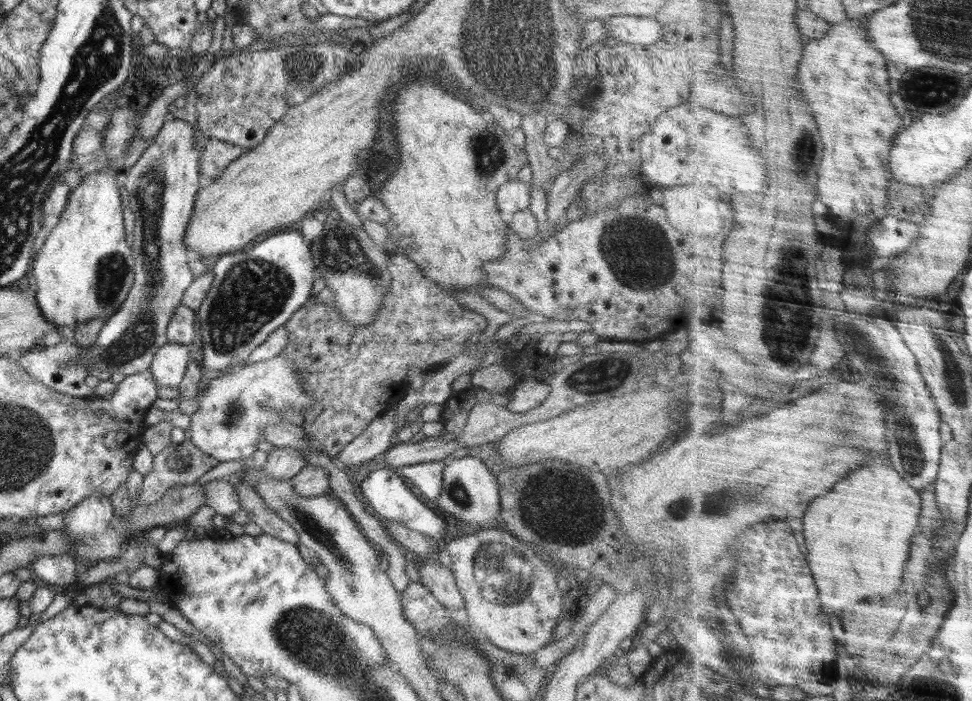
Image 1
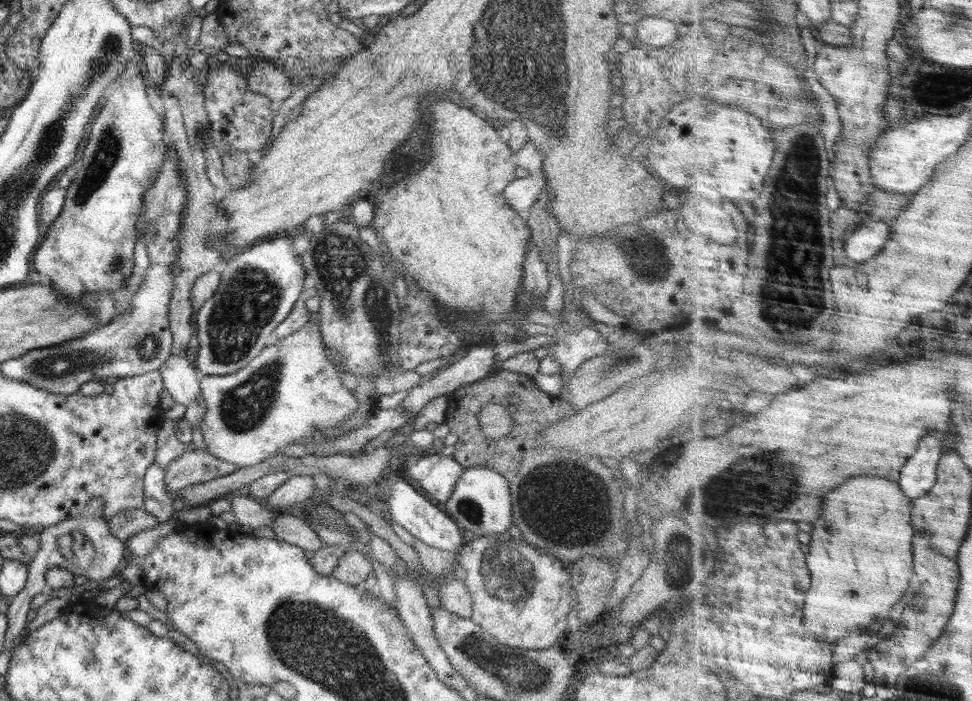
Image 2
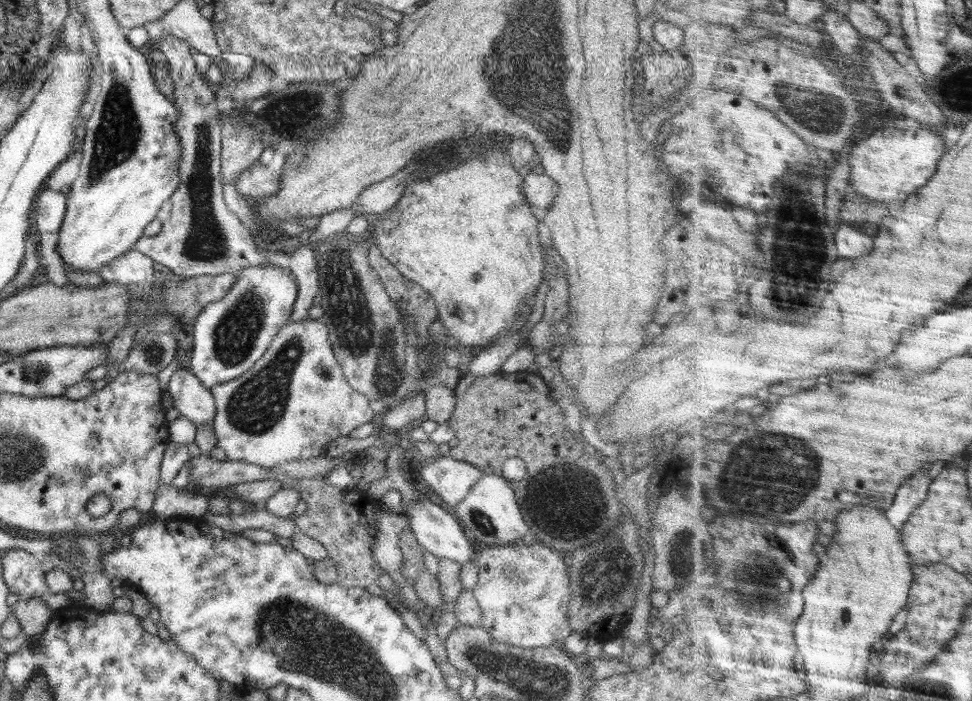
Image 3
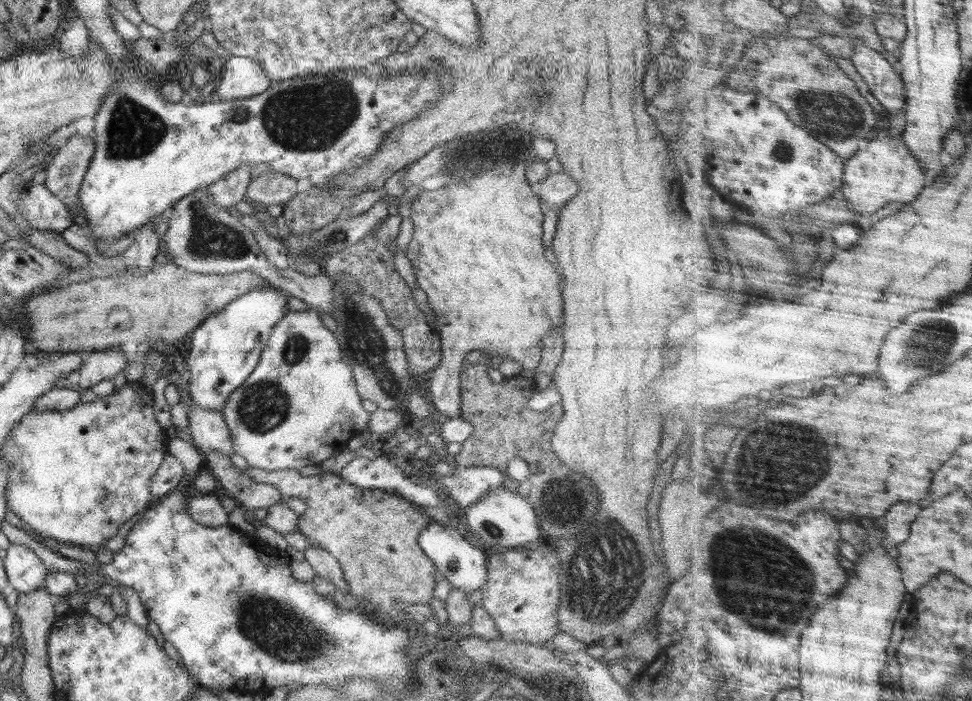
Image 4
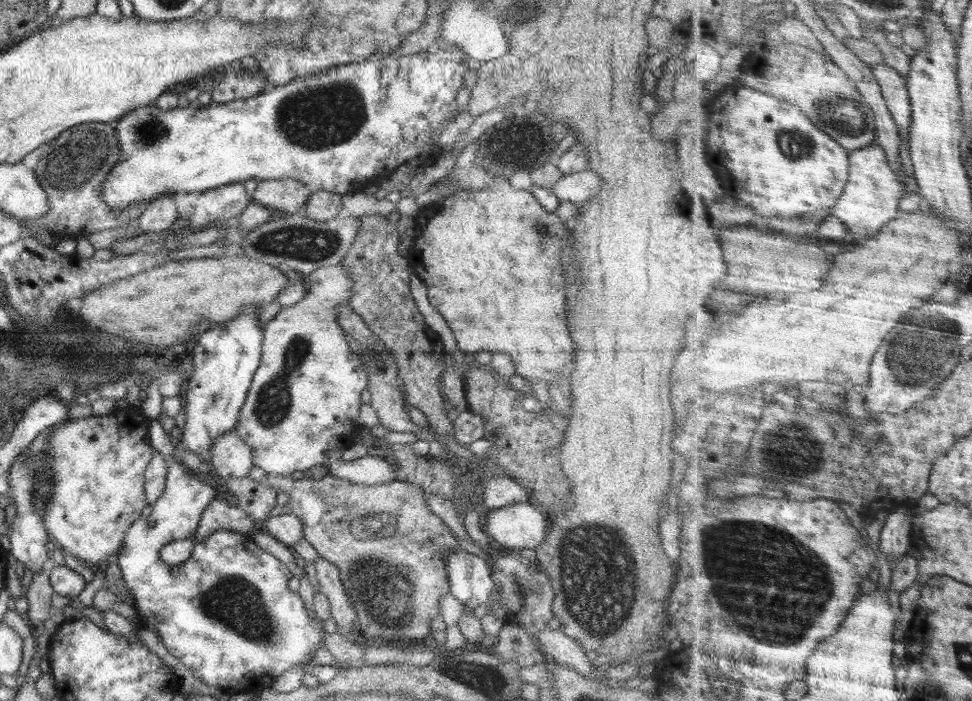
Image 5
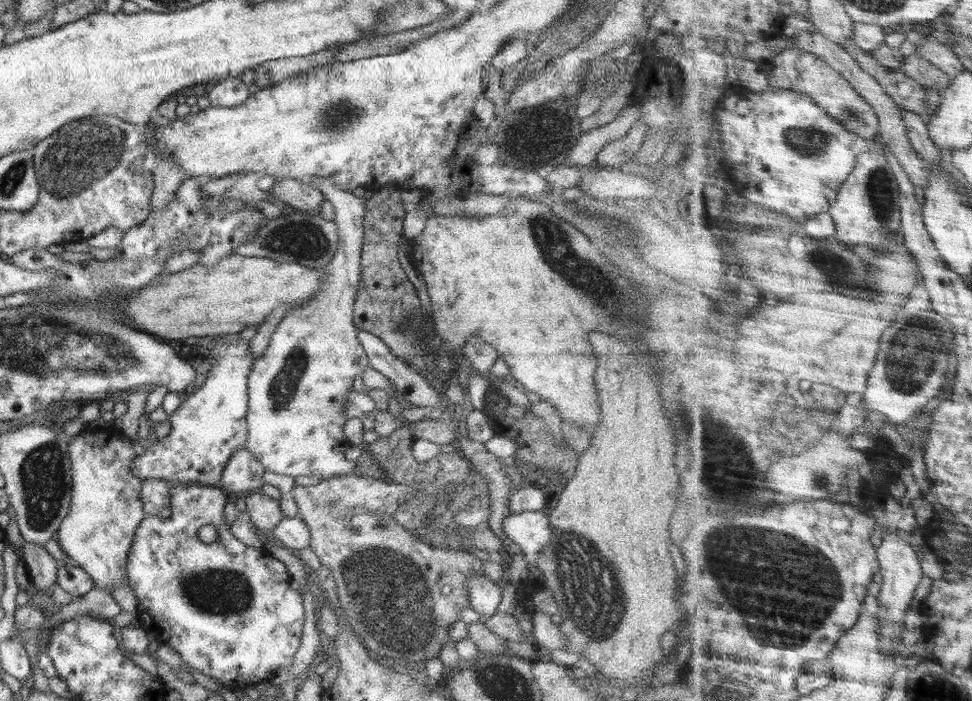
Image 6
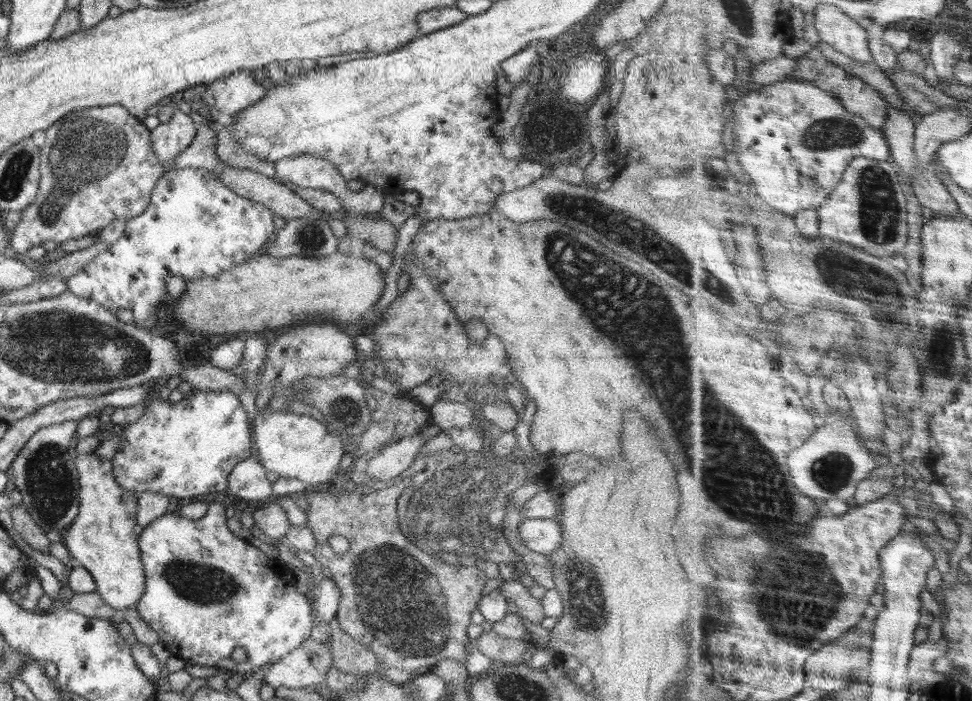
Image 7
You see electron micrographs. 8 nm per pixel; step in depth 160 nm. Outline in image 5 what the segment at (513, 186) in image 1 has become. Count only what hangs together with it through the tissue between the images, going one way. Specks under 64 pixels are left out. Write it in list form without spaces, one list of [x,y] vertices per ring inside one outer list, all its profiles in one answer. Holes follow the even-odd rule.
[[[587,169],[563,175],[551,190],[559,202],[568,201],[581,205],[602,192],[602,179],[594,171]]]

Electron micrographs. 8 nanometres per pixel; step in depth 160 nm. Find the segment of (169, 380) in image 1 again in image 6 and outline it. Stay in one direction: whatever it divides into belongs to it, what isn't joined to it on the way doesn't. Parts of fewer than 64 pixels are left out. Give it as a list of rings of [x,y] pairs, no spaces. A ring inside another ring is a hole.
[[[242,448],[228,459],[221,474],[221,488],[226,493],[260,490],[264,472],[264,465],[248,449]]]

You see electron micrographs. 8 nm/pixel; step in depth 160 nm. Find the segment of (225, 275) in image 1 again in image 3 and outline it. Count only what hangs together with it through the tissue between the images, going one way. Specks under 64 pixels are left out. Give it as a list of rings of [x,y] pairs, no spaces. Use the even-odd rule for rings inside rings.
[[[258,265],[246,267],[236,272],[237,279],[230,287],[230,292],[218,300],[209,303],[195,318],[192,330],[193,351],[191,353],[189,370],[202,384],[210,390],[215,384],[234,380],[252,368],[252,365],[262,358],[272,339],[282,326],[289,322],[297,298],[297,284],[288,267],[273,267]]]

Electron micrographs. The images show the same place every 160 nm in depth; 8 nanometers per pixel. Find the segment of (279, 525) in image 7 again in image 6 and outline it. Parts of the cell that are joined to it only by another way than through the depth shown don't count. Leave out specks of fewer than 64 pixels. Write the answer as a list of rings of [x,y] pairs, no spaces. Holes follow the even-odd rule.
[[[261,490],[250,491],[244,498],[250,520],[260,531],[268,533],[282,520],[279,501],[265,495]]]

